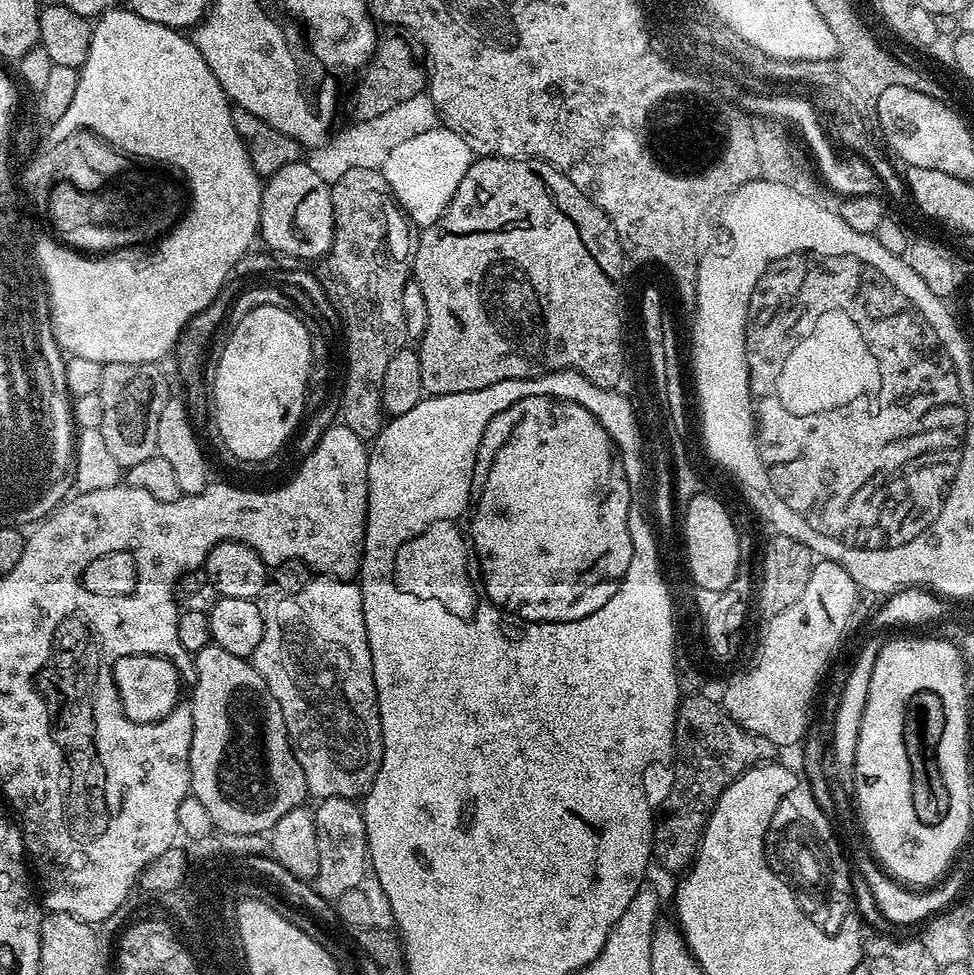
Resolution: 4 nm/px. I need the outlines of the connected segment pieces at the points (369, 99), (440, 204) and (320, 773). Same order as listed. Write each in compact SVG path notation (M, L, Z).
M393 32L384 35L377 41L376 49L371 59L365 65L362 78L355 86L350 100L350 106L355 121L376 119L393 113L399 104L416 97L427 87L427 73L424 69L412 62L413 39L404 32Z
M437 126L394 146L382 171L405 216L415 227L417 224L417 229L423 230L448 209L473 159L474 154L464 139L446 127Z
M313 578L298 594L276 599L280 600L263 609L262 642L252 651L250 663L262 674L262 682L270 686L278 706L282 706L292 749L306 774L309 797L317 801L363 797L382 766L384 743L360 585L352 580Z

